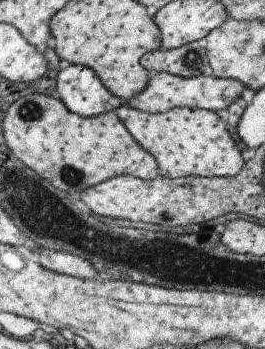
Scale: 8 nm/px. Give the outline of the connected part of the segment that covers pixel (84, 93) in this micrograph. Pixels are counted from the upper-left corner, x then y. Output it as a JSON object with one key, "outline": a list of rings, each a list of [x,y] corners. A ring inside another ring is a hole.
{"outline":[[[70,64],[59,71],[57,93],[73,113],[86,118],[116,111],[123,105],[99,74],[83,64]]]}

